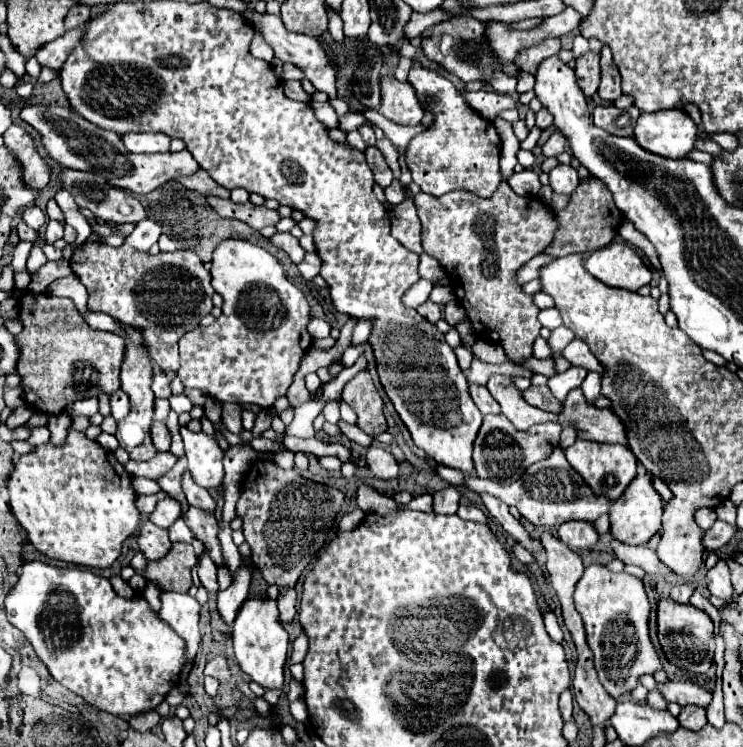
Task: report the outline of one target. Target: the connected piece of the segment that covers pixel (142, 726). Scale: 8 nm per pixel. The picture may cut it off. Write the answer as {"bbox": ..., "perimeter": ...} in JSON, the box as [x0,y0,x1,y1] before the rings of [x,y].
{"bbox":[129,711,161,731],"perimeter":[[[147,711],[145,715],[131,717],[131,719],[129,719],[129,725],[135,727],[135,729],[139,729],[139,731],[149,731],[149,729],[153,729],[159,721],[161,721],[161,717],[159,717],[157,711]]]}

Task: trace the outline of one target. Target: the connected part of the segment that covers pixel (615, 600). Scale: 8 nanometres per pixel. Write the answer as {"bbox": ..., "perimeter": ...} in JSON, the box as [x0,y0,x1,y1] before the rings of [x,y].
{"bbox":[575,563,661,699],"perimeter":[[[593,563],[585,567],[585,573],[575,587],[575,607],[583,617],[599,681],[613,699],[629,693],[637,685],[639,675],[661,669],[659,655],[649,639],[651,607],[641,579],[629,573],[613,573],[605,565]]]}

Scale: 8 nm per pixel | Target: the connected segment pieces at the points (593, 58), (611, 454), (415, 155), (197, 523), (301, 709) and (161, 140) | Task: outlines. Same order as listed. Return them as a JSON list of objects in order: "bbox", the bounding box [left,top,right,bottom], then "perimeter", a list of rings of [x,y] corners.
[{"bbox":[575,51,599,97],"perimeter":[[[587,51],[581,57],[577,57],[575,63],[581,89],[585,91],[585,97],[591,97],[599,87],[599,55],[595,51]]]},{"bbox":[565,439,637,501],"perimeter":[[[577,439],[571,447],[565,449],[565,457],[569,465],[585,479],[591,491],[597,497],[607,497],[609,501],[617,501],[625,487],[637,475],[637,459],[625,445],[609,445],[609,443],[595,443],[587,439]]]},{"bbox":[405,63,501,197],"perimeter":[[[417,63],[413,75],[409,75],[409,83],[413,85],[423,107],[433,113],[433,125],[415,135],[405,149],[405,161],[413,181],[421,187],[421,191],[437,197],[455,189],[475,193],[477,197],[493,195],[501,181],[501,139],[495,125],[481,117],[481,113],[465,101],[451,81],[435,71],[423,69],[421,63]]]},{"bbox":[184,507,223,563],"perimeter":[[[189,507],[184,515],[187,527],[195,533],[195,537],[205,545],[209,557],[217,563],[219,559],[223,559],[223,551],[217,539],[219,533],[219,523],[217,519],[209,519],[209,515],[205,515],[205,511],[196,507]]]},{"bbox":[289,699,307,721],"perimeter":[[[303,699],[293,701],[293,703],[289,705],[289,709],[291,709],[291,715],[293,715],[295,721],[305,721],[305,719],[307,719],[307,707],[305,707]]]},{"bbox":[123,133,171,153],"perimeter":[[[127,133],[123,143],[133,153],[165,153],[169,151],[171,137],[165,133]]]}]

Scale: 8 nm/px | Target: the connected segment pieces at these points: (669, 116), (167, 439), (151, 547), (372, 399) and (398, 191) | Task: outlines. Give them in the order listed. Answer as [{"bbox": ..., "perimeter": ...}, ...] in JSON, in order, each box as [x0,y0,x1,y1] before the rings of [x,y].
[{"bbox":[635,109,697,159],"perimeter":[[[661,109],[655,113],[641,113],[635,127],[635,141],[645,147],[647,151],[653,151],[657,155],[665,155],[669,159],[681,159],[687,157],[687,153],[693,149],[697,141],[697,125],[695,121],[683,111],[683,109]]]},{"bbox":[151,421,171,451],"perimeter":[[[153,421],[153,425],[151,425],[151,439],[153,439],[153,445],[157,447],[157,451],[169,451],[169,447],[171,447],[171,433],[169,433],[165,423]]]},{"bbox":[137,523,171,561],"perimeter":[[[153,523],[143,525],[143,529],[137,537],[137,543],[139,543],[141,553],[147,557],[147,561],[159,561],[171,549],[168,531],[161,529],[161,527],[155,527]]]},{"bbox":[341,371,387,439],"perimeter":[[[359,371],[341,393],[341,399],[357,413],[357,427],[371,435],[373,439],[387,431],[387,419],[383,413],[383,399],[369,375],[369,371]]]},{"bbox":[384,180,405,205],"perimeter":[[[393,180],[392,184],[384,189],[387,201],[391,205],[401,203],[405,199],[405,193],[397,180]]]}]

